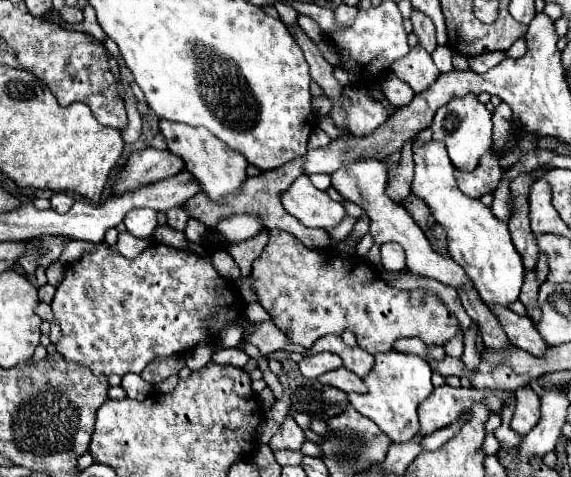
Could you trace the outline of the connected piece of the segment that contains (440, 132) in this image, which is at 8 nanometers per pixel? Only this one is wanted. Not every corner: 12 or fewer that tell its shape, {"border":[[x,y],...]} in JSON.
{"border":[[477,96],[441,106],[433,140],[459,172],[493,146],[491,112]]}

